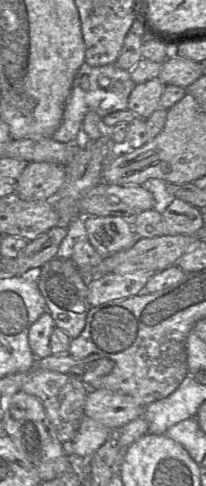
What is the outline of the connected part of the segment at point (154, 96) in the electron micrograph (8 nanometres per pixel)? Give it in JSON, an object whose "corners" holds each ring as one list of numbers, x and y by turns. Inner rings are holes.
{"corners":[[158,78,135,85,128,99,128,110,147,120,161,107,165,85]]}

